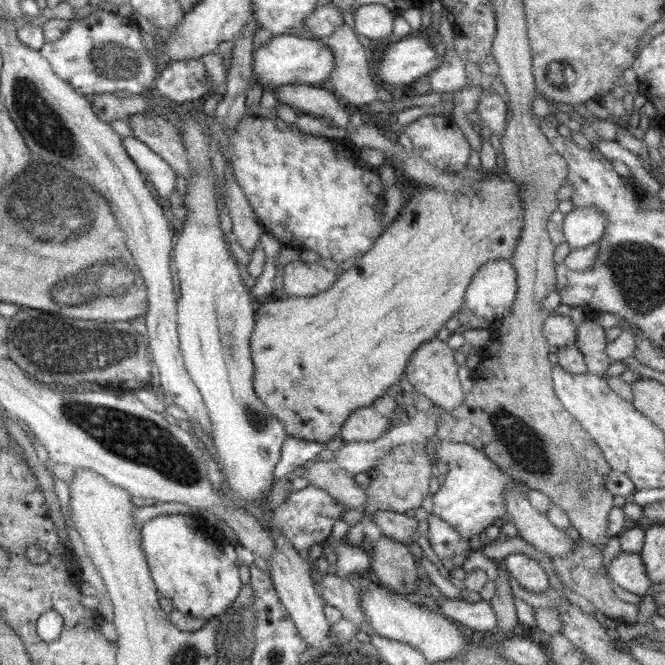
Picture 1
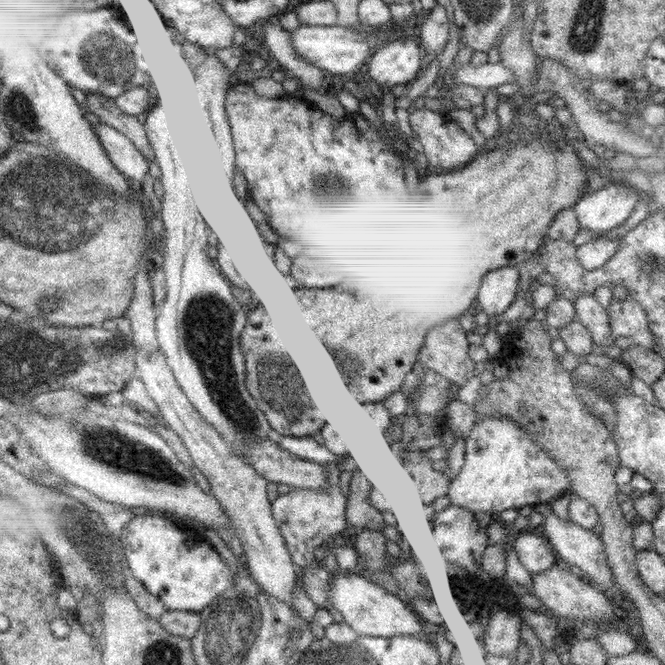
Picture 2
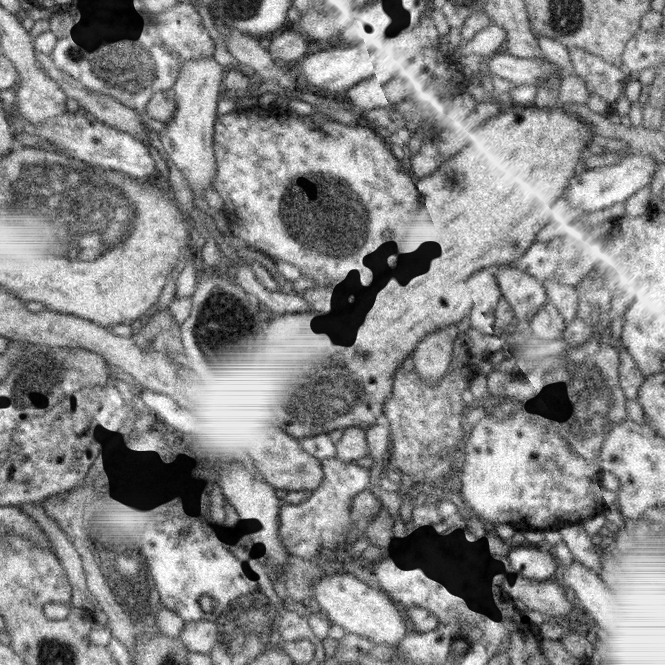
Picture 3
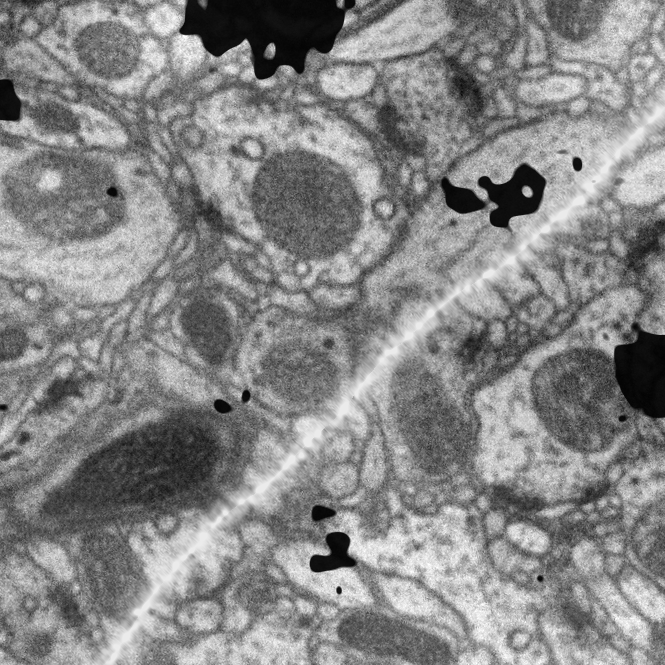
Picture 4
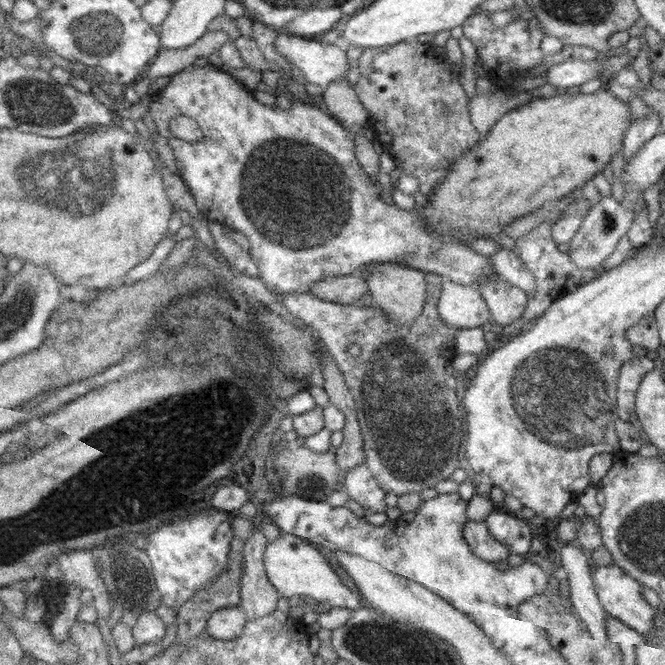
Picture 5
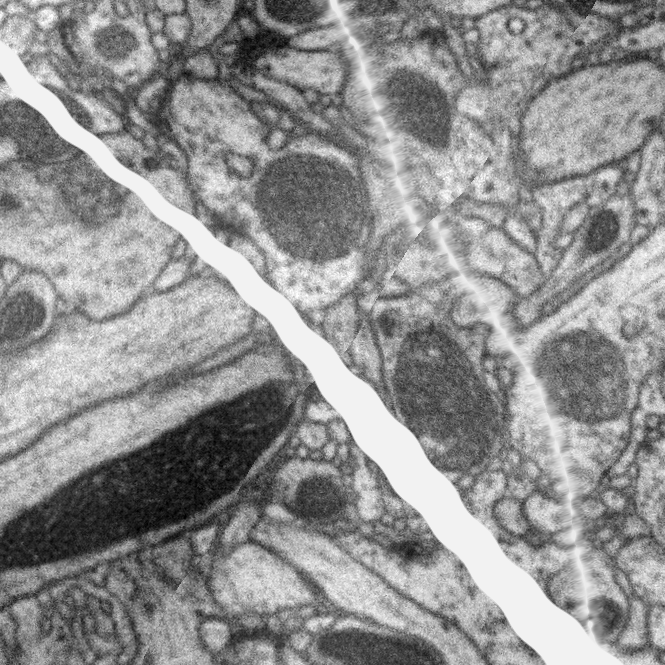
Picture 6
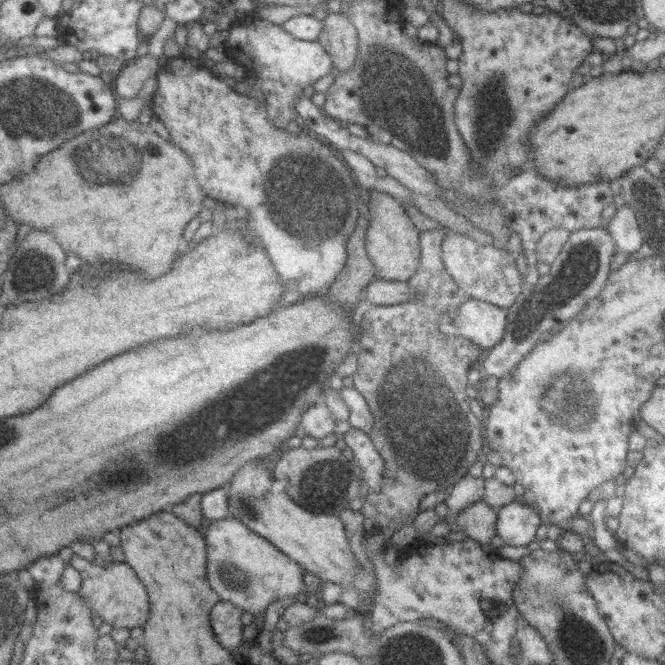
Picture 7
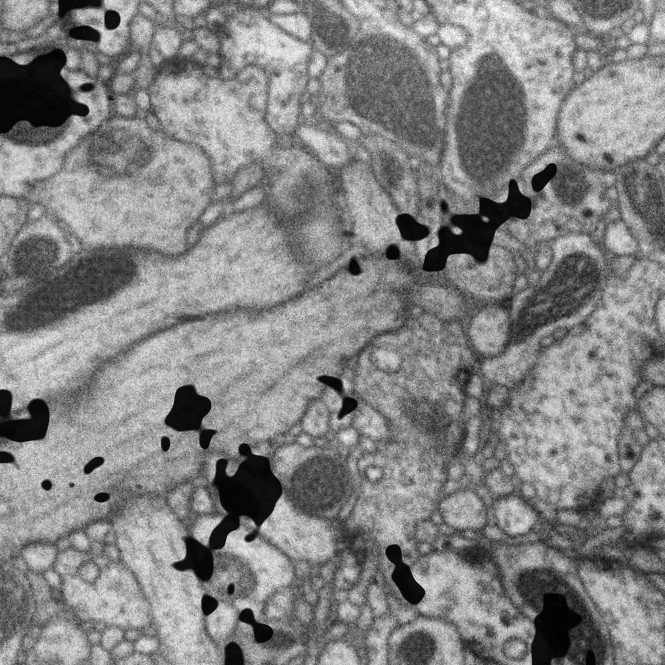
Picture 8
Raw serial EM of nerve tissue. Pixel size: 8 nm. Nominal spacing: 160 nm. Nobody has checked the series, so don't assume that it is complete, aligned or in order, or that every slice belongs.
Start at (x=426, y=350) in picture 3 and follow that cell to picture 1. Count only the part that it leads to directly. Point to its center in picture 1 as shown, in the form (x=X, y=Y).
(x=432, y=371)

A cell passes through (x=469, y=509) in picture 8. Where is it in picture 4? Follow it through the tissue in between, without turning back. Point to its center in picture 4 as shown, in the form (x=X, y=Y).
(x=506, y=559)

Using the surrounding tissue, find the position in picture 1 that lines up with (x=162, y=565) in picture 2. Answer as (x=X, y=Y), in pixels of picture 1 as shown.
(x=173, y=559)

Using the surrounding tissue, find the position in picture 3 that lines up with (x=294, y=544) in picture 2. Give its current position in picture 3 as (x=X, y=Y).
(x=311, y=555)

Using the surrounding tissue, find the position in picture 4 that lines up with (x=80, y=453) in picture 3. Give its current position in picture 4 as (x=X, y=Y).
(x=65, y=443)

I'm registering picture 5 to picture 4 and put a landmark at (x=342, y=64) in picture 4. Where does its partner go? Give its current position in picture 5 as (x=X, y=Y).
(x=333, y=54)

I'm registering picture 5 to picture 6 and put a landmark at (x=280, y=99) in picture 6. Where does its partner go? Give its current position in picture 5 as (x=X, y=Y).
(x=265, y=81)

